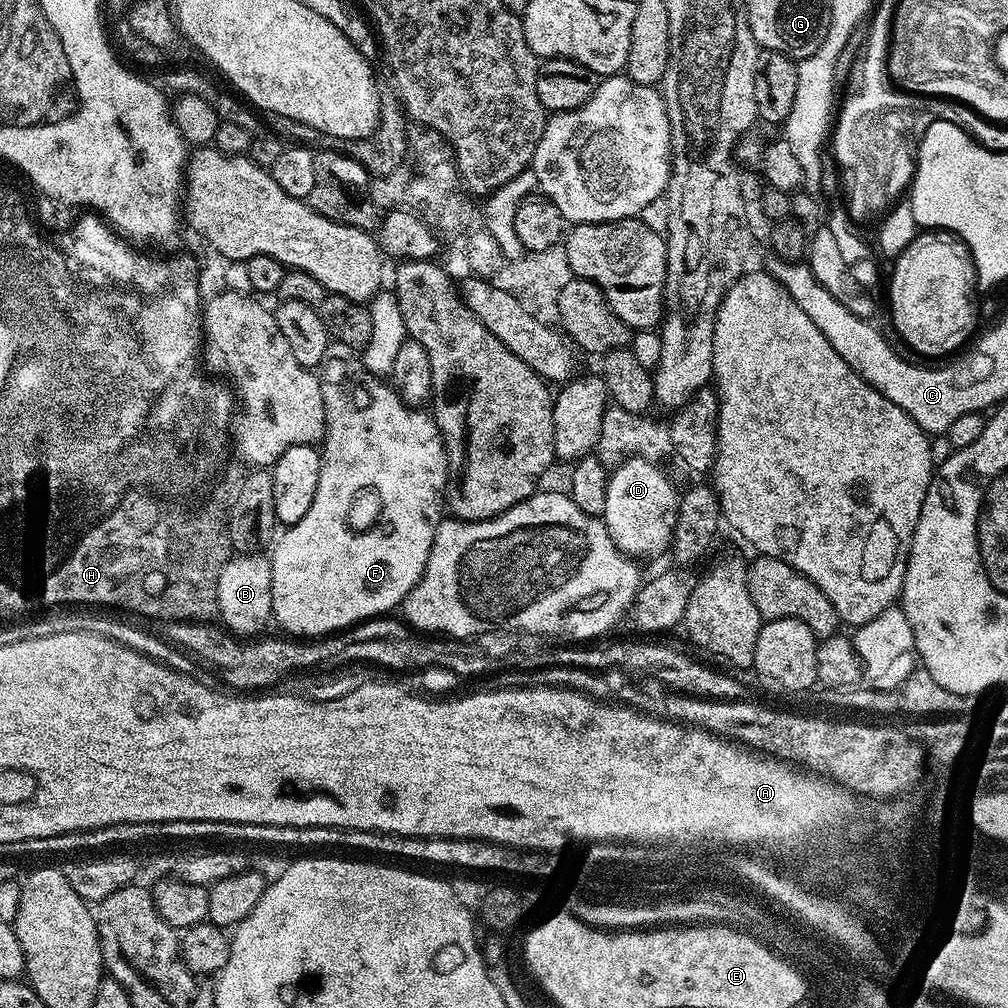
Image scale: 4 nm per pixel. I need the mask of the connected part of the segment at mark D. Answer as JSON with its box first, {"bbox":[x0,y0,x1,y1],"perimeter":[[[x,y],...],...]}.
{"bbox":[604,454,681,556],"perimeter":[[[632,454],[608,477],[604,525],[618,550],[626,556],[656,556],[669,551],[674,534],[676,515],[679,512],[681,493],[663,472],[661,465],[643,454]]]}

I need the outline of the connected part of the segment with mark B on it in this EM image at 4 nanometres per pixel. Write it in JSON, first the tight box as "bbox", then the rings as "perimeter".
{"bbox":[217,554,273,638],"perimeter":[[[233,554],[221,566],[217,582],[219,619],[223,627],[237,638],[256,638],[273,619],[272,561],[264,554]]]}

